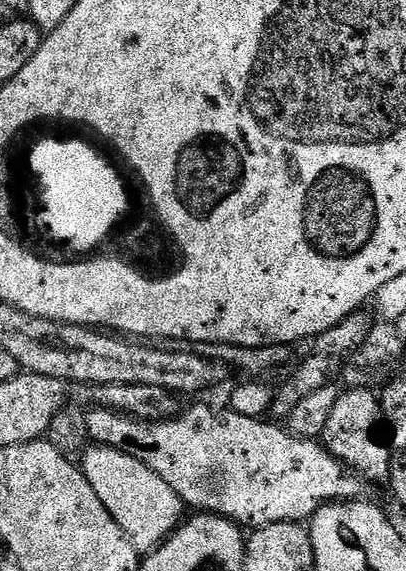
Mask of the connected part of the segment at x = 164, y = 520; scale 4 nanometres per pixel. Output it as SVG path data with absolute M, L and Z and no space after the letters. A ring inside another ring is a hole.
M95 444L80 460L80 468L86 474L92 491L104 503L112 519L120 526L139 554L149 555L178 528L183 520L184 502L164 479L149 469L140 459L120 449Z

